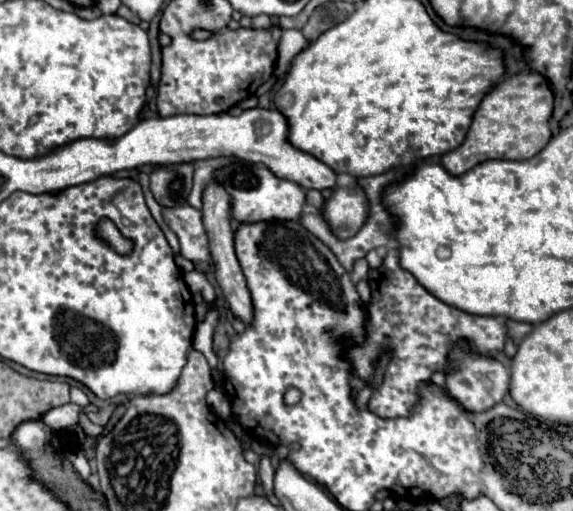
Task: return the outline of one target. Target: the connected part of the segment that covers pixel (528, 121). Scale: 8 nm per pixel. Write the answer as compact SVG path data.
M514 74L502 80L486 98L474 114L472 126L456 150L440 158L442 166L452 174L462 174L468 168L494 158L504 160L526 160L536 156L548 144L552 136L550 118L554 110L554 94L548 88L548 80L538 74Z

